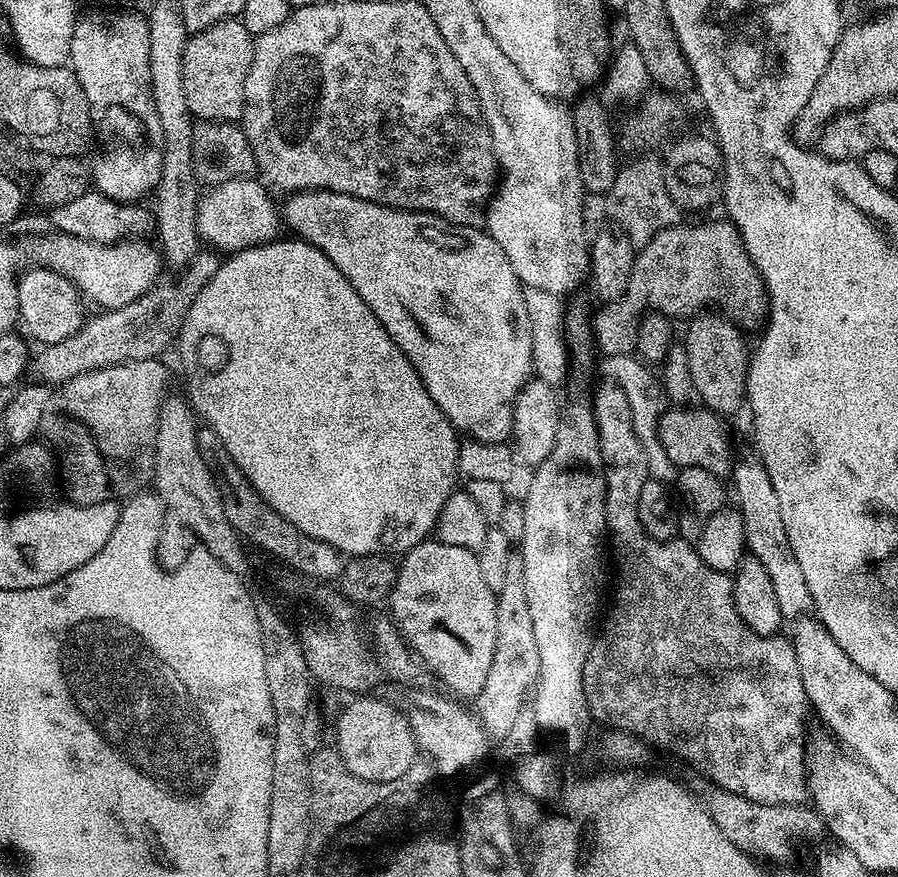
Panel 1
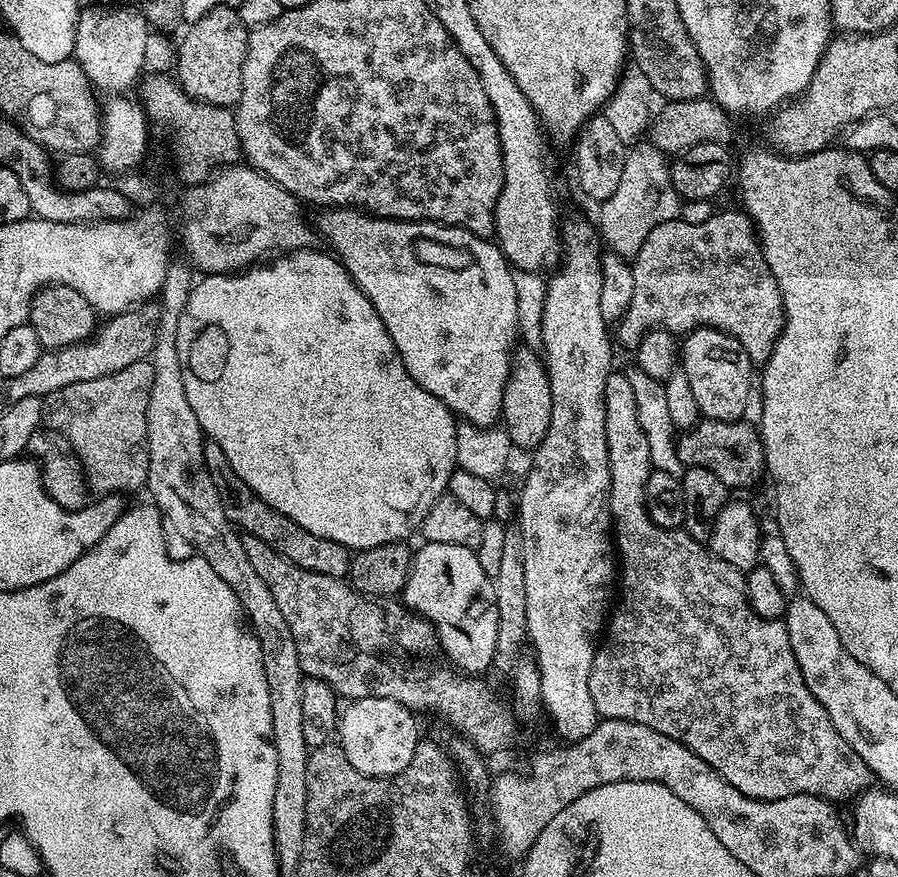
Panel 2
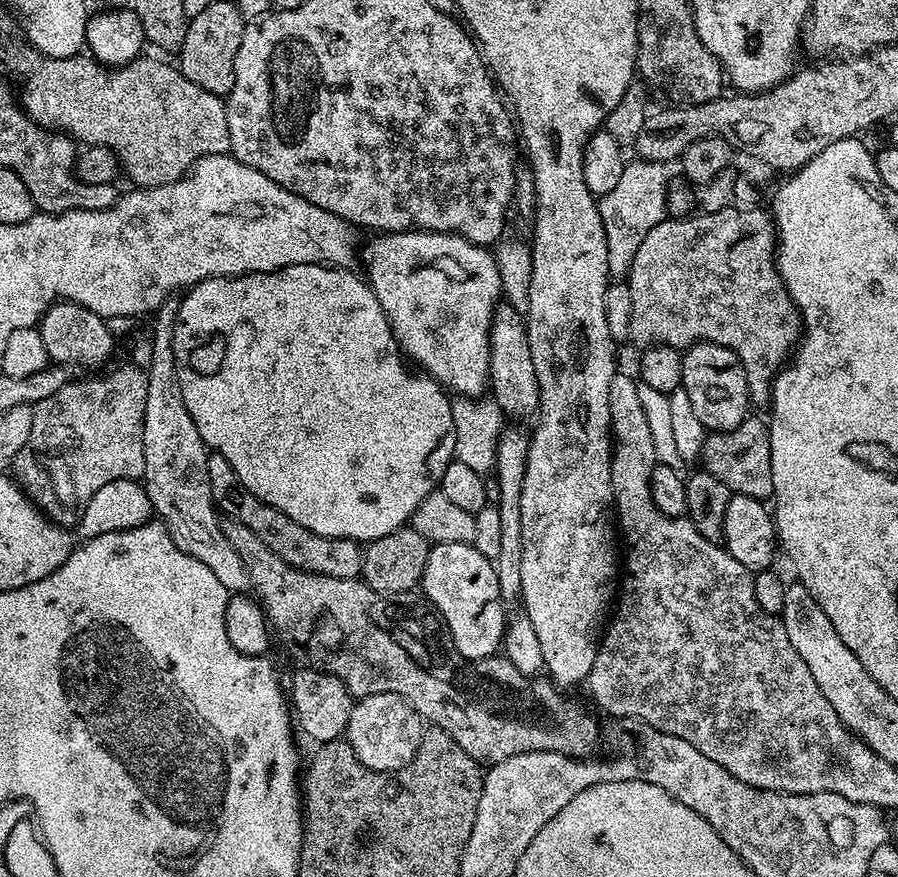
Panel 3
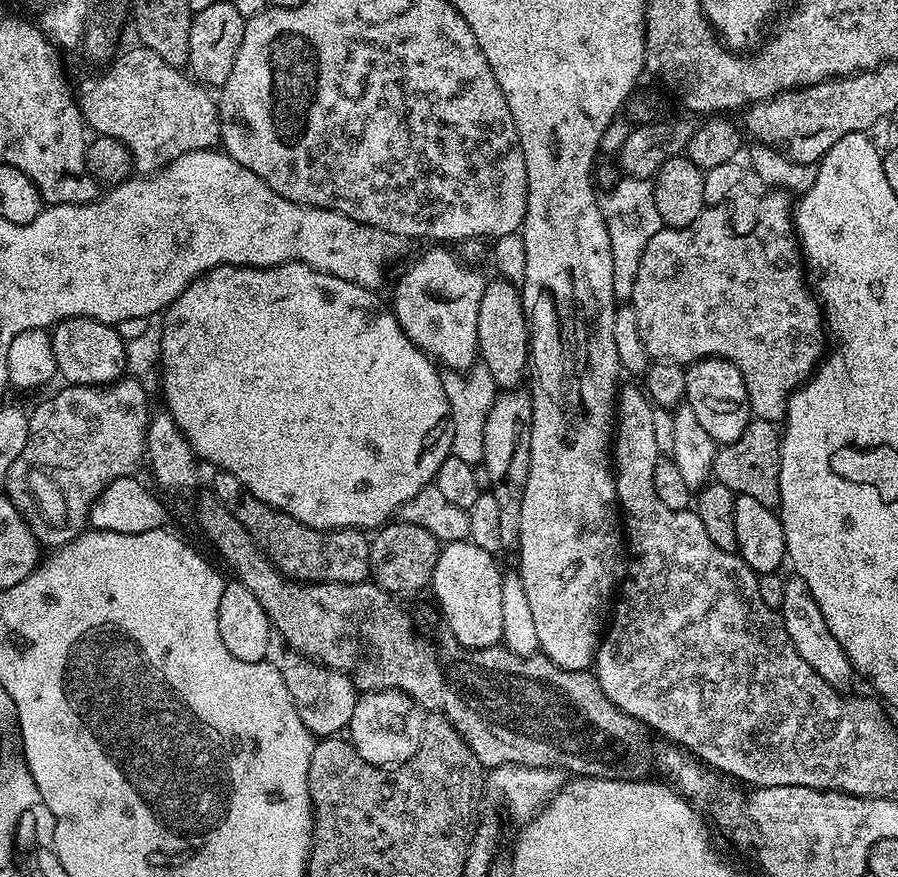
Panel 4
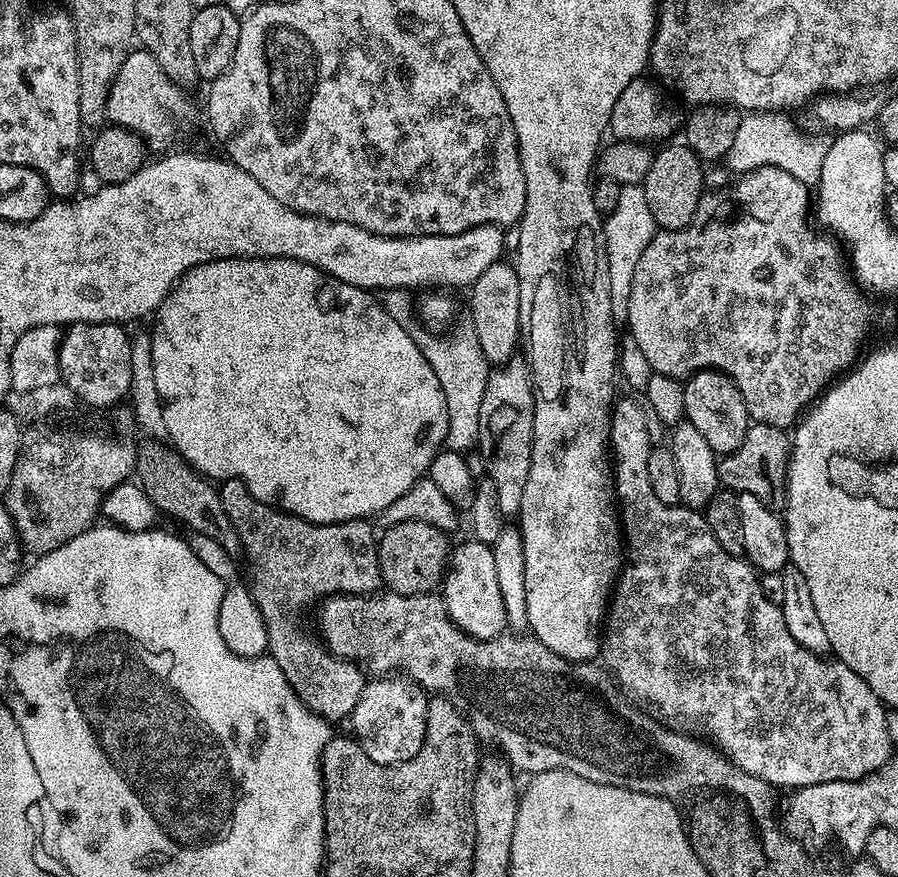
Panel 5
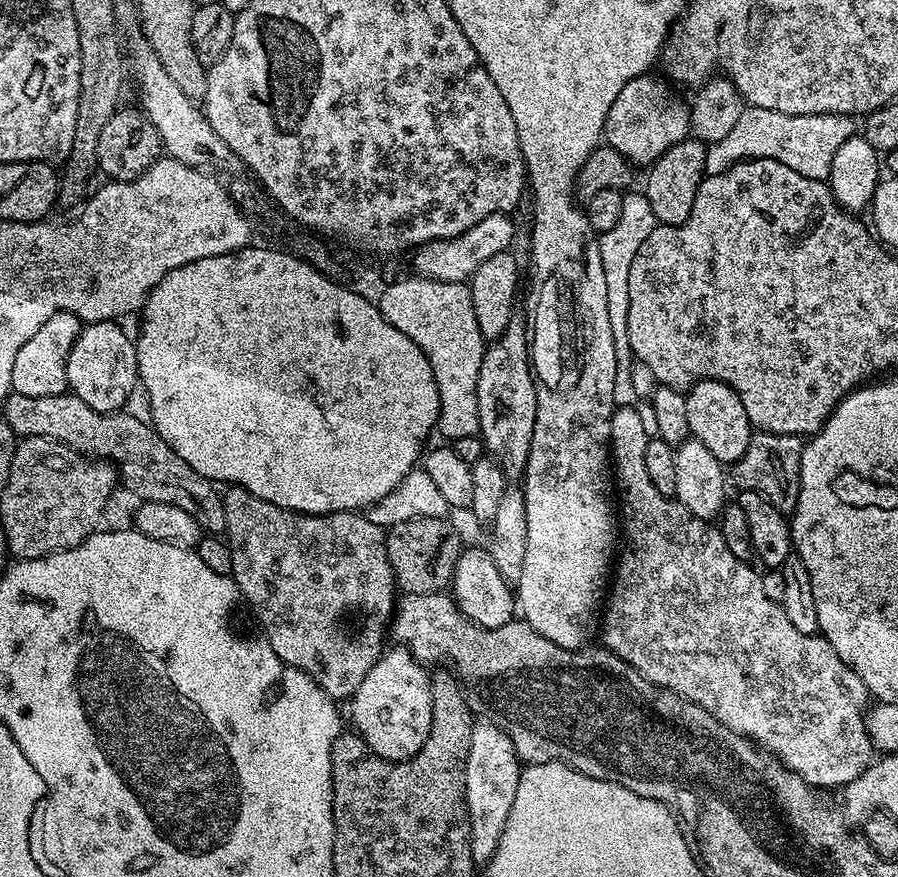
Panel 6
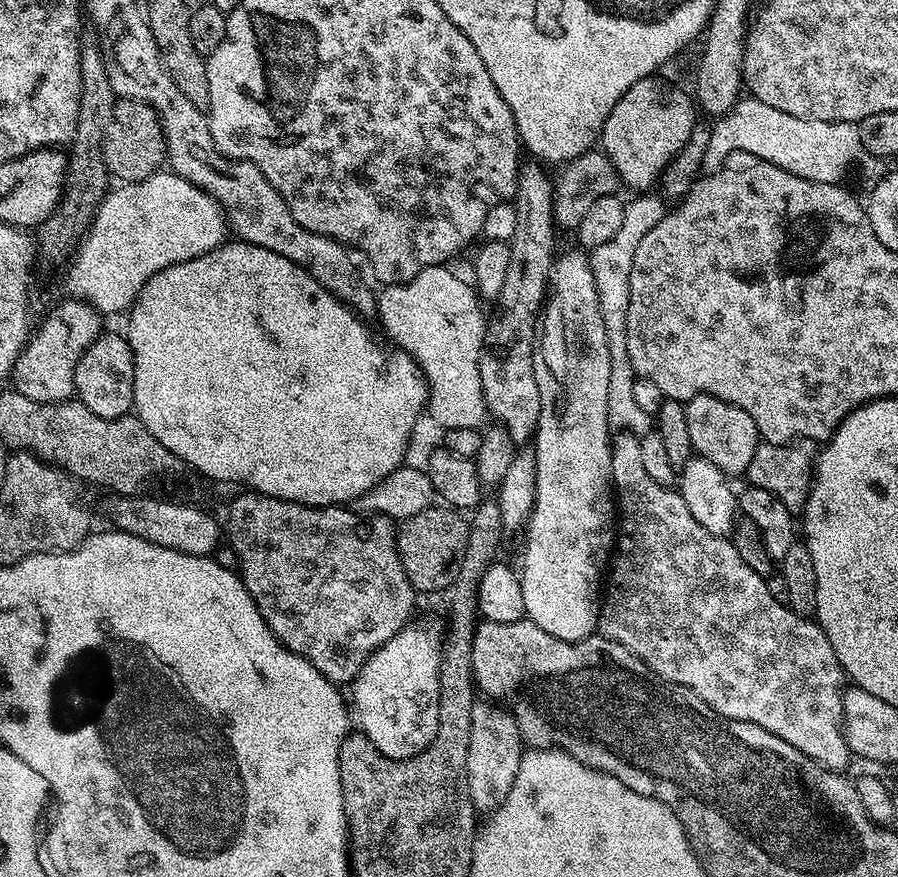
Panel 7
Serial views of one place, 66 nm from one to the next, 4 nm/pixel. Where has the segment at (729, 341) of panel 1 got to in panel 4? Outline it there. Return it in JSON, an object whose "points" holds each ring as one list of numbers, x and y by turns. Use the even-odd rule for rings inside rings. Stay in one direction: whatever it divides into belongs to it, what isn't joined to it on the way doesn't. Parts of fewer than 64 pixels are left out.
{"points":[[708,356,705,360,695,360,686,368,686,394,684,395,690,410,698,417,698,423,710,434,717,445,729,444,742,438,742,430,746,430,750,419,748,407,748,391,746,382,738,370,730,362,717,356]]}

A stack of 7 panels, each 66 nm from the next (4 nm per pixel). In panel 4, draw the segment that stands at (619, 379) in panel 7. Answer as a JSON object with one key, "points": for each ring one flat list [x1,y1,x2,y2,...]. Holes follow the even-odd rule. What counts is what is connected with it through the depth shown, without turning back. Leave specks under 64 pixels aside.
{"points":[[624,176,617,179,615,186,599,197,602,218,610,234,610,254,614,263,614,294,620,302,631,299,646,242,650,242,650,238,654,238,654,234,658,234,664,227,662,218,658,216,652,187,652,180]]}

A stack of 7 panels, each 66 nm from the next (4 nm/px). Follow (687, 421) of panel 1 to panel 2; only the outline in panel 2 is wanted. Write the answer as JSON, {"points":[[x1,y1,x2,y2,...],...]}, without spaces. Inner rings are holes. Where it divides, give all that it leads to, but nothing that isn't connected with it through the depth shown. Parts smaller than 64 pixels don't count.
{"points":[[743,419,722,422,721,420,696,421,696,425,687,429,680,441,675,441,676,456,686,466,695,466,710,470,729,490,744,488,752,484,761,475,765,475,764,447,760,441,757,425,744,424]]}

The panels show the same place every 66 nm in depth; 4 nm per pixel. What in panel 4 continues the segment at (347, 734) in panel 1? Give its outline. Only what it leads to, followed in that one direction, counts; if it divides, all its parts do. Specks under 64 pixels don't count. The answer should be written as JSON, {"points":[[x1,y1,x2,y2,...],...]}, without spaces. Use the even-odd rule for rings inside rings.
{"points":[[386,688,378,692,363,693,354,706,354,714,350,718,346,732,352,745,375,768,394,768,405,764,420,745,422,738,422,722,426,712,405,692,395,692]]}

